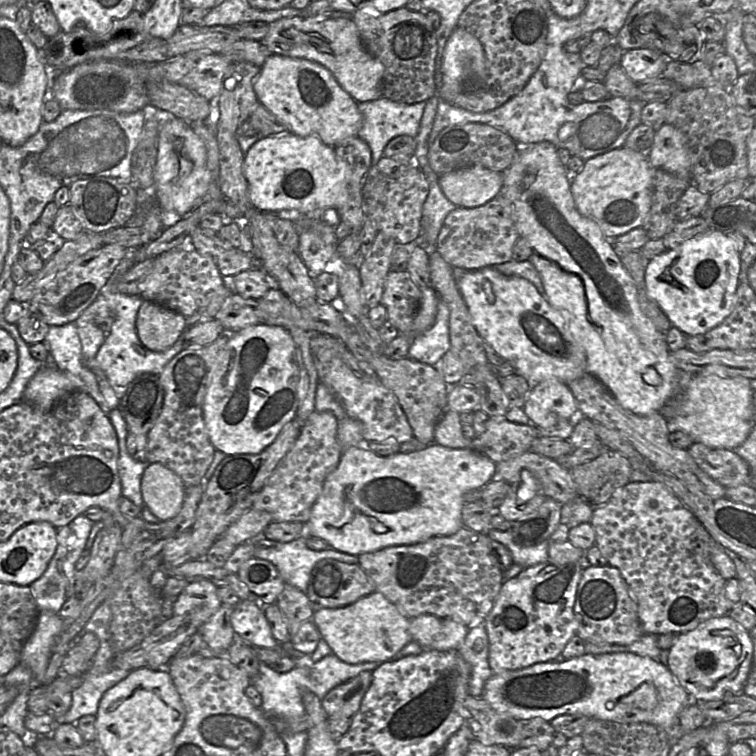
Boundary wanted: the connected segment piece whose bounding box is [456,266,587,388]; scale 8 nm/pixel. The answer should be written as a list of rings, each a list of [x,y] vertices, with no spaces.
[[[488,266],[461,273],[456,285],[468,308],[472,323],[483,341],[509,362],[515,368],[516,374],[523,376],[531,388],[550,378],[567,384],[587,373],[584,349],[566,327],[563,315],[554,310],[528,280],[520,276],[505,275],[495,267]]]

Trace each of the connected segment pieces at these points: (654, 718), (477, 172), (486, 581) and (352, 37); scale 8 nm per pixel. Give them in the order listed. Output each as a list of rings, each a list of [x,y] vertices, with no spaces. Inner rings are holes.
[[[631,652],[588,654],[564,660],[562,662],[548,661],[533,664],[519,670],[508,670],[502,673],[494,673],[485,683],[482,694],[484,699],[494,710],[512,716],[517,720],[528,720],[531,718],[541,718],[547,722],[563,714],[580,714],[591,719],[610,720],[620,723],[650,723],[663,728],[669,735],[672,727],[678,723],[681,711],[689,704],[691,696],[675,679],[674,675],[667,666],[662,664],[659,659],[652,659],[649,656],[640,656]]]
[[[479,165],[460,168],[439,176],[445,197],[459,208],[484,205],[501,193],[502,173]]]
[[[462,527],[451,536],[436,536],[412,545],[390,546],[363,553],[358,558],[359,565],[373,582],[376,591],[381,592],[409,619],[431,614],[448,617],[471,627],[479,621],[485,621],[504,583],[503,571],[491,550],[491,538],[488,534],[467,527]]]
[[[300,16],[281,18],[269,23],[268,33],[261,42],[273,54],[307,59],[323,65],[357,103],[383,97],[384,66],[366,49],[351,19]]]

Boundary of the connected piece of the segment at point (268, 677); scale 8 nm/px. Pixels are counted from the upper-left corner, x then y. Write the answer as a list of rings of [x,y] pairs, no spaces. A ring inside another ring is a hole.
[[[331,653],[307,667],[295,667],[289,672],[279,673],[265,663],[260,663],[258,674],[251,679],[251,684],[262,696],[261,709],[270,718],[300,717],[306,714],[302,700],[304,690],[310,690],[321,700],[334,687],[358,676],[364,671],[374,671],[379,662],[349,664]]]

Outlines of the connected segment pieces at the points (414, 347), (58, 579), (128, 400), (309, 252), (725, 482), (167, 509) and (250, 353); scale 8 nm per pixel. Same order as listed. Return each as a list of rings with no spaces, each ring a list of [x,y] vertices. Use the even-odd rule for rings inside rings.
[[[439,299],[433,325],[426,331],[413,336],[407,357],[425,364],[435,365],[450,349],[450,346],[449,309]]]
[[[83,514],[77,516],[69,524],[57,528],[57,548],[44,574],[29,586],[40,610],[58,613],[62,605],[74,595],[75,564],[85,549],[86,542],[95,522]]]
[[[139,374],[119,399],[119,409],[128,425],[128,433],[147,434],[161,413],[163,401],[160,374]]]
[[[303,231],[299,234],[298,254],[314,280],[323,272],[341,276],[347,260],[337,251],[337,244],[323,241],[319,235]]]
[[[693,442],[687,450],[696,464],[724,487],[750,485],[749,465],[733,450],[710,448],[700,442]]]
[[[149,463],[141,480],[144,505],[161,521],[174,518],[181,510],[186,485],[172,470],[160,463]]]
[[[259,323],[230,335],[219,353],[203,404],[203,419],[209,440],[227,456],[259,454],[271,445],[283,427],[295,419],[298,407],[299,369],[293,339],[287,329]]]

